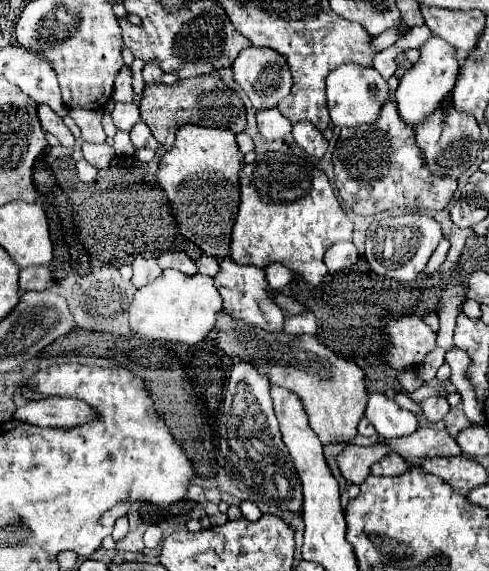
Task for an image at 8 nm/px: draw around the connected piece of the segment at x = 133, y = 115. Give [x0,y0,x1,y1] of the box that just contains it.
[112,103,140,131]

